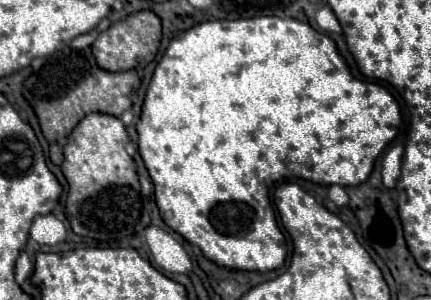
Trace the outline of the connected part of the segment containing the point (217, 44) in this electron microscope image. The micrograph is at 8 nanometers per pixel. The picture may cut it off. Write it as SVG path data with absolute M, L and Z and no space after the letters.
M253 17L253 19L237 19L237 21L207 21L191 27L181 37L173 39L153 71L151 83L145 91L143 109L135 127L139 135L137 139L139 153L155 185L155 203L159 207L165 225L169 225L191 245L197 245L203 251L203 255L215 265L241 269L241 271L271 271L283 265L287 255L287 245L283 233L277 227L275 213L269 205L269 197L267 197L269 187L281 179L293 179L293 177L307 179L319 185L341 185L341 187L359 185L369 177L377 155L397 135L399 123L401 123L399 105L393 99L393 95L379 83L371 83L369 87L365 81L355 79L343 57L337 53L337 47L331 37L311 29L307 23L301 23L297 19Z

